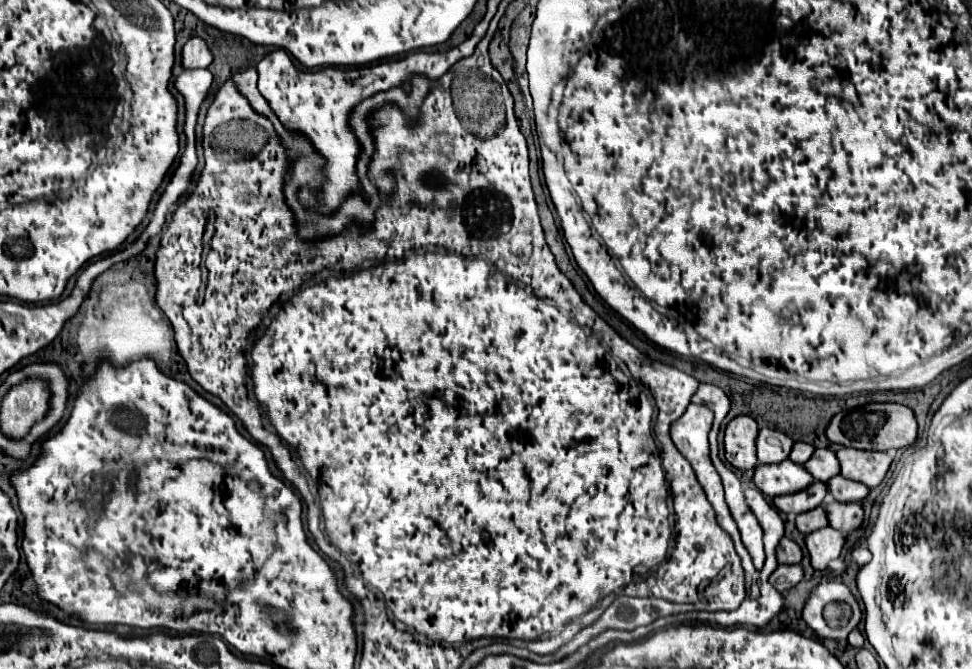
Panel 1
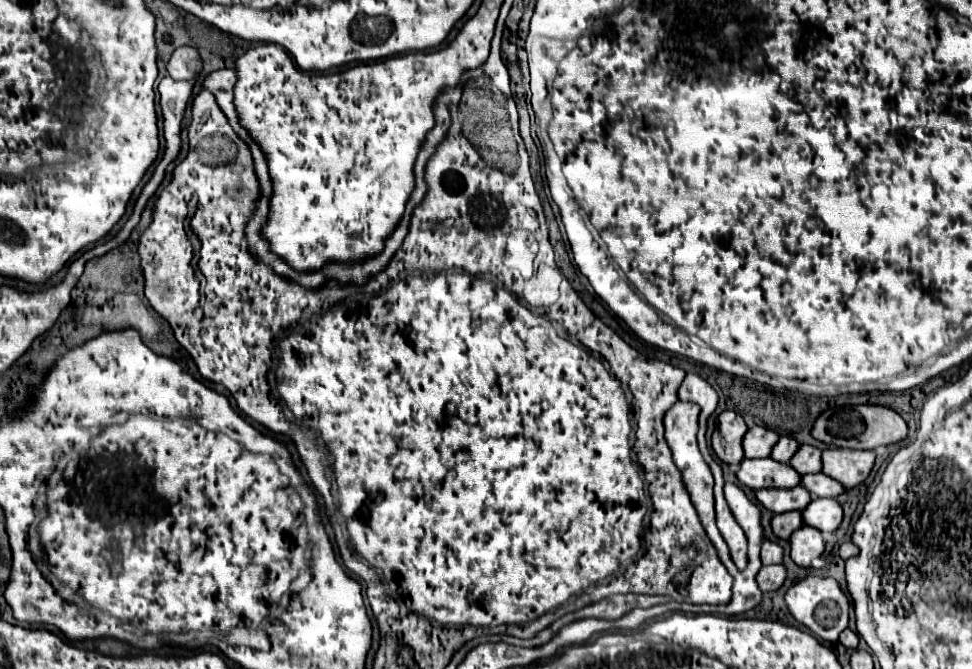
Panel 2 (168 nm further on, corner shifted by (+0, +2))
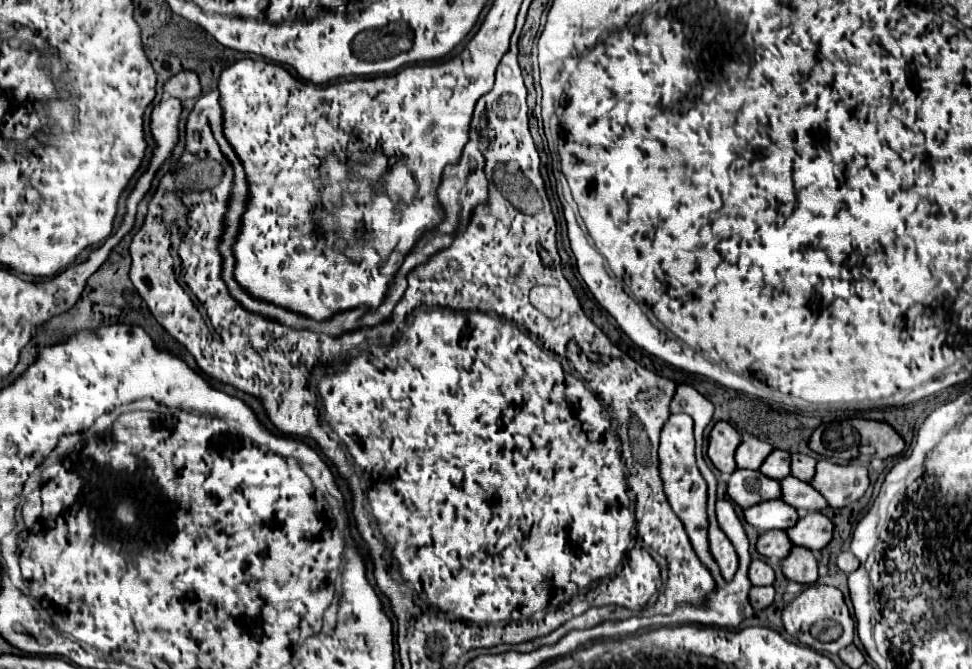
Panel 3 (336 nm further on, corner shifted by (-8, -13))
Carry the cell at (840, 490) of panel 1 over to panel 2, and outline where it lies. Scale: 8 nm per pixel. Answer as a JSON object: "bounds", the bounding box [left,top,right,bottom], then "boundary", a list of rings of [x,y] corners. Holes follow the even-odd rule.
{"bounds":[799,473,845,497],"boundary":[[[823,473],[801,475],[799,485],[805,487],[813,497],[837,497],[845,491],[843,485],[837,485],[831,477],[823,477]]]}

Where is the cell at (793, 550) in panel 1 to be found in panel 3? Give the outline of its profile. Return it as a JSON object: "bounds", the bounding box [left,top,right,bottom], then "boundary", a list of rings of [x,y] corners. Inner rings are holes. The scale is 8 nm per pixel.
{"bounds":[749,560,775,586],"boundary":[[[753,560],[751,562],[749,576],[751,576],[753,586],[771,586],[775,582],[775,570],[763,560]]]}

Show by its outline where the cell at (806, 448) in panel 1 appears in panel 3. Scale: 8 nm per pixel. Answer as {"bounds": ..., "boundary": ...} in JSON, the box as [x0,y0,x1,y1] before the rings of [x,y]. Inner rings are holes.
{"bounds":[761,450,791,480],"boundary":[[[773,450],[771,456],[767,456],[767,460],[763,462],[761,472],[775,480],[787,478],[791,474],[791,454],[785,450]]]}

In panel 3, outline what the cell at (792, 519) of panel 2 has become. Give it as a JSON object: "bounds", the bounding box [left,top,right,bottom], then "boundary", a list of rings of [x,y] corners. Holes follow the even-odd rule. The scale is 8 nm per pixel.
{"bounds":[757,530,791,558],"boundary":[[[769,530],[759,536],[757,540],[757,552],[765,558],[777,556],[777,558],[787,558],[791,552],[791,540],[785,530]]]}

